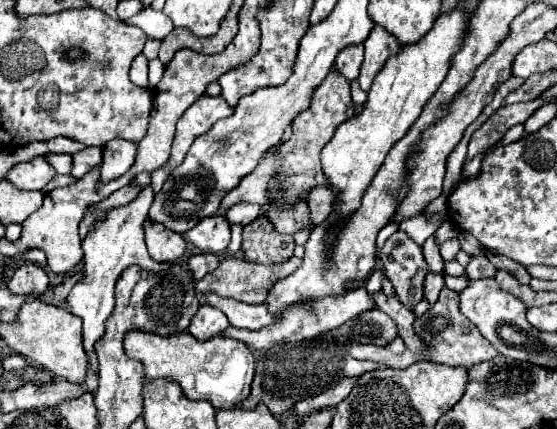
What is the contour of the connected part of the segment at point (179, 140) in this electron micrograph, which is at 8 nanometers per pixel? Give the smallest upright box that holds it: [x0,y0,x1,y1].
[151,94,233,192]

